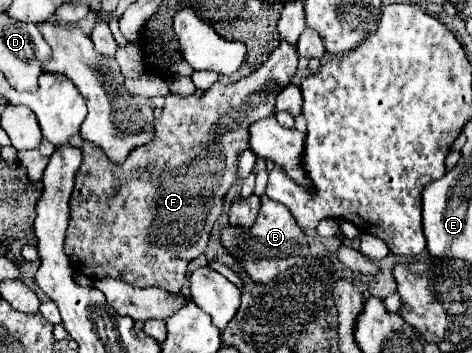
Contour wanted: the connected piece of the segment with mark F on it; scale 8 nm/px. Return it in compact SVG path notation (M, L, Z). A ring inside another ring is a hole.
M282 42L268 58L266 64L262 64L260 68L256 68L248 78L242 78L238 82L232 82L232 84L222 84L222 82L216 82L212 88L208 88L204 92L202 98L198 96L178 96L178 94L168 94L166 96L166 104L162 108L162 114L154 120L154 126L156 126L156 136L150 140L150 144L144 144L144 146L138 146L130 152L130 156L122 162L122 164L116 164L112 160L108 160L108 156L104 154L102 148L94 146L92 142L84 142L82 146L82 154L84 154L84 160L82 160L82 166L76 174L76 184L74 184L74 192L70 196L70 220L68 220L68 228L66 228L66 244L64 244L64 250L70 258L70 266L92 278L92 280L100 280L100 278L120 278L124 282L130 282L138 288L148 288L148 286L158 286L166 292L172 292L172 294L178 294L180 288L184 286L184 280L186 280L186 266L190 260L194 260L196 256L200 256L208 244L208 238L210 238L210 232L212 232L212 226L214 222L218 220L220 212L222 212L222 204L224 204L224 198L230 190L230 186L236 182L236 154L240 150L246 150L248 148L248 140L250 140L250 132L248 128L256 122L256 120L262 120L266 116L272 114L272 108L274 108L274 100L276 100L276 94L278 90L282 90L290 78L296 74L296 68L298 68L298 52L294 46Z

